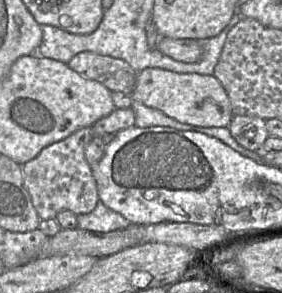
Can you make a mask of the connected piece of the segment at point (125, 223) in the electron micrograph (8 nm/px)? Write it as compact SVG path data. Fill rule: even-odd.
M101 200L92 212L77 215L77 221L79 229L105 233L127 228L130 224L130 221L109 209Z

